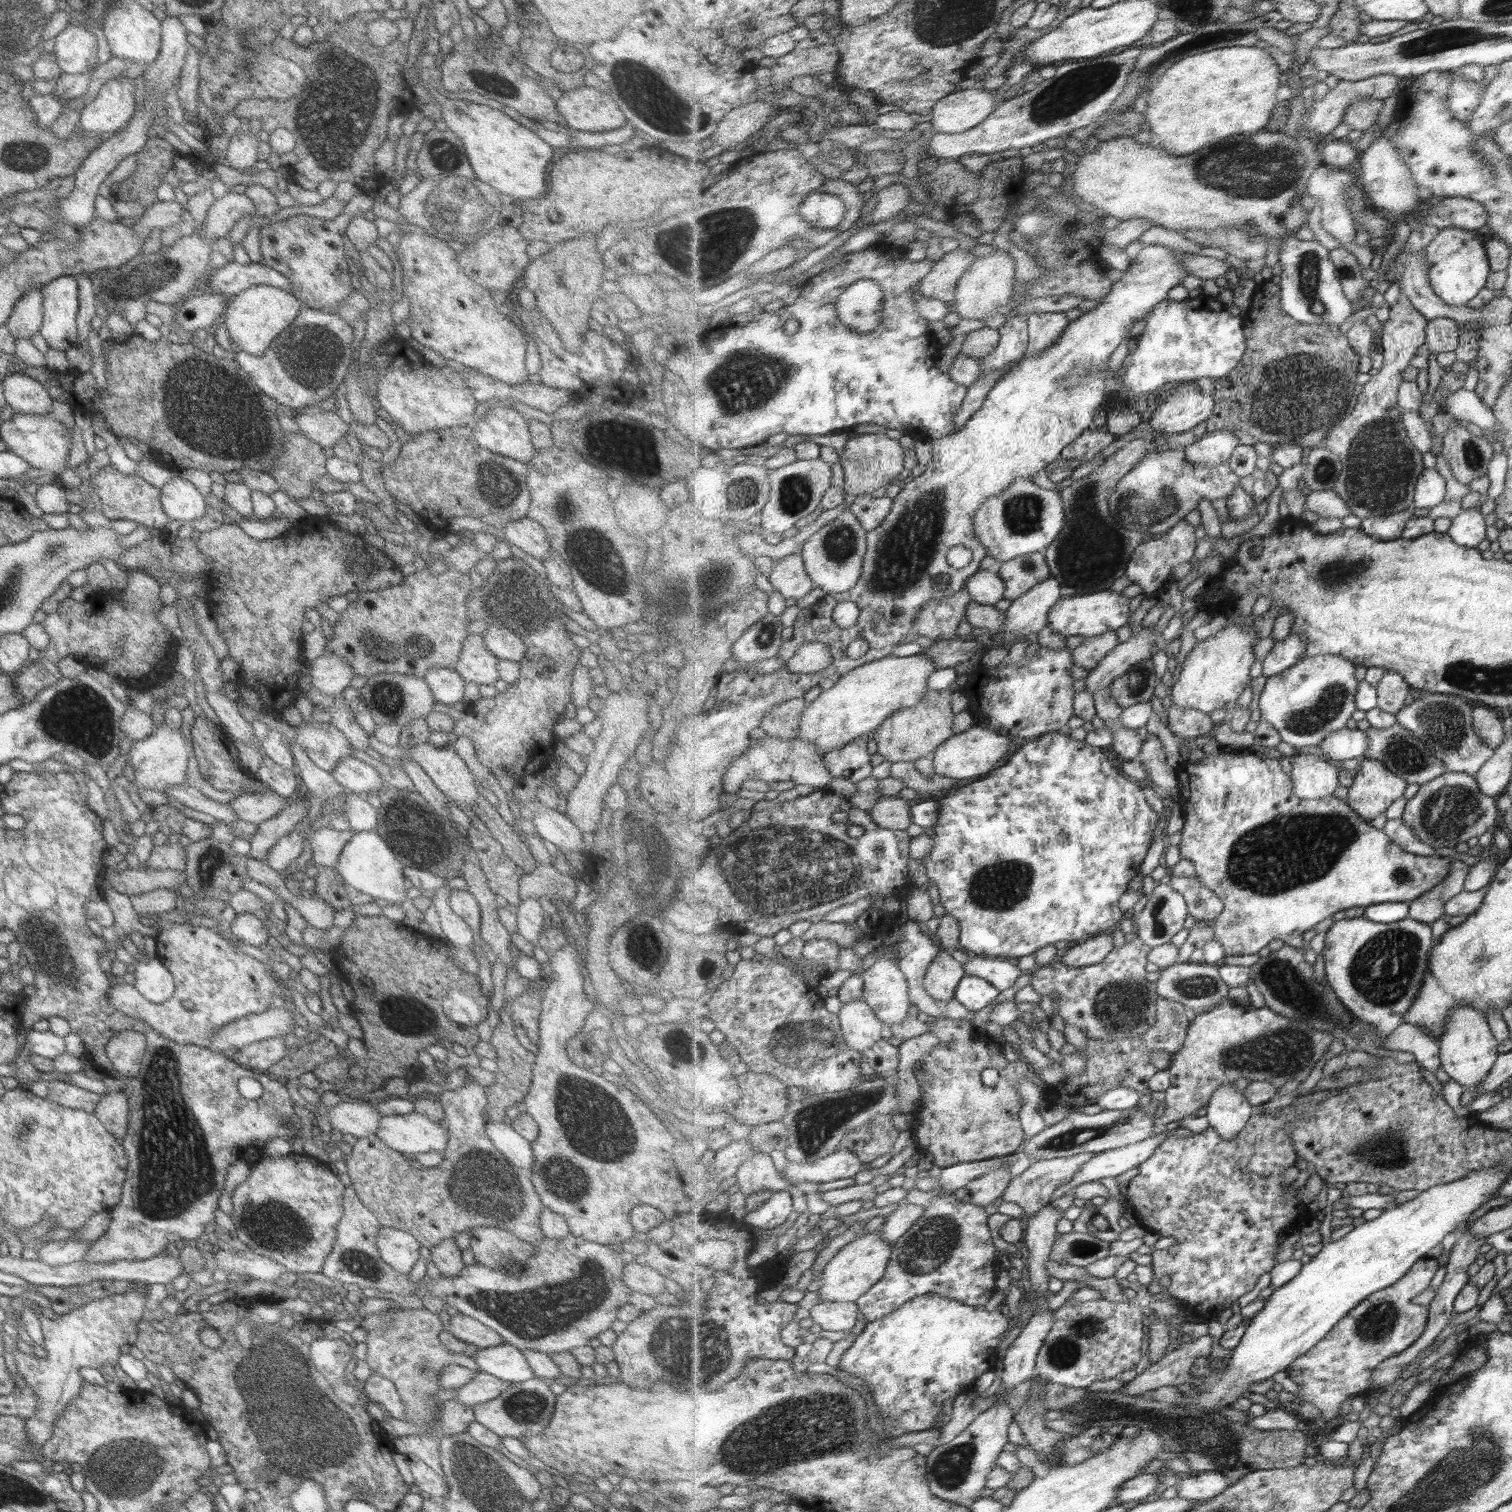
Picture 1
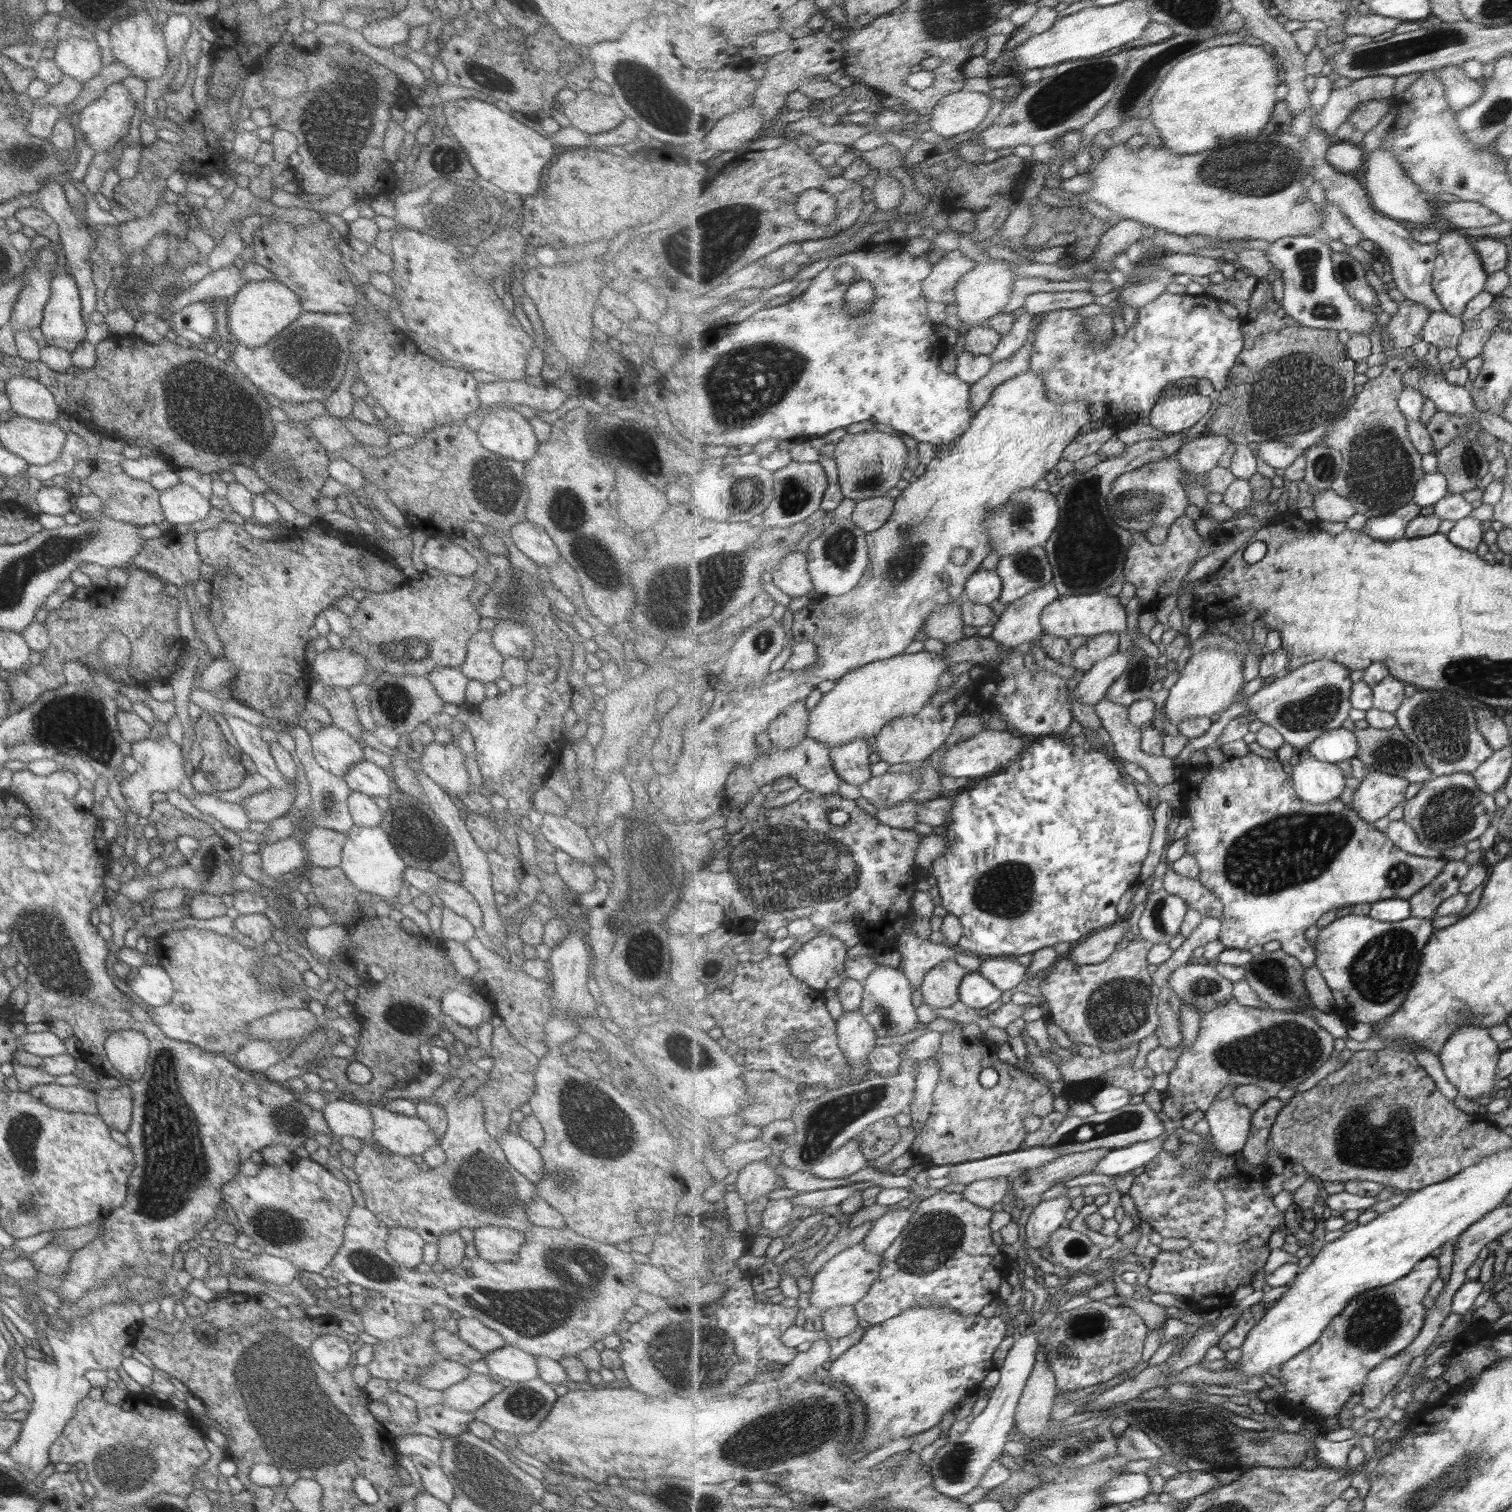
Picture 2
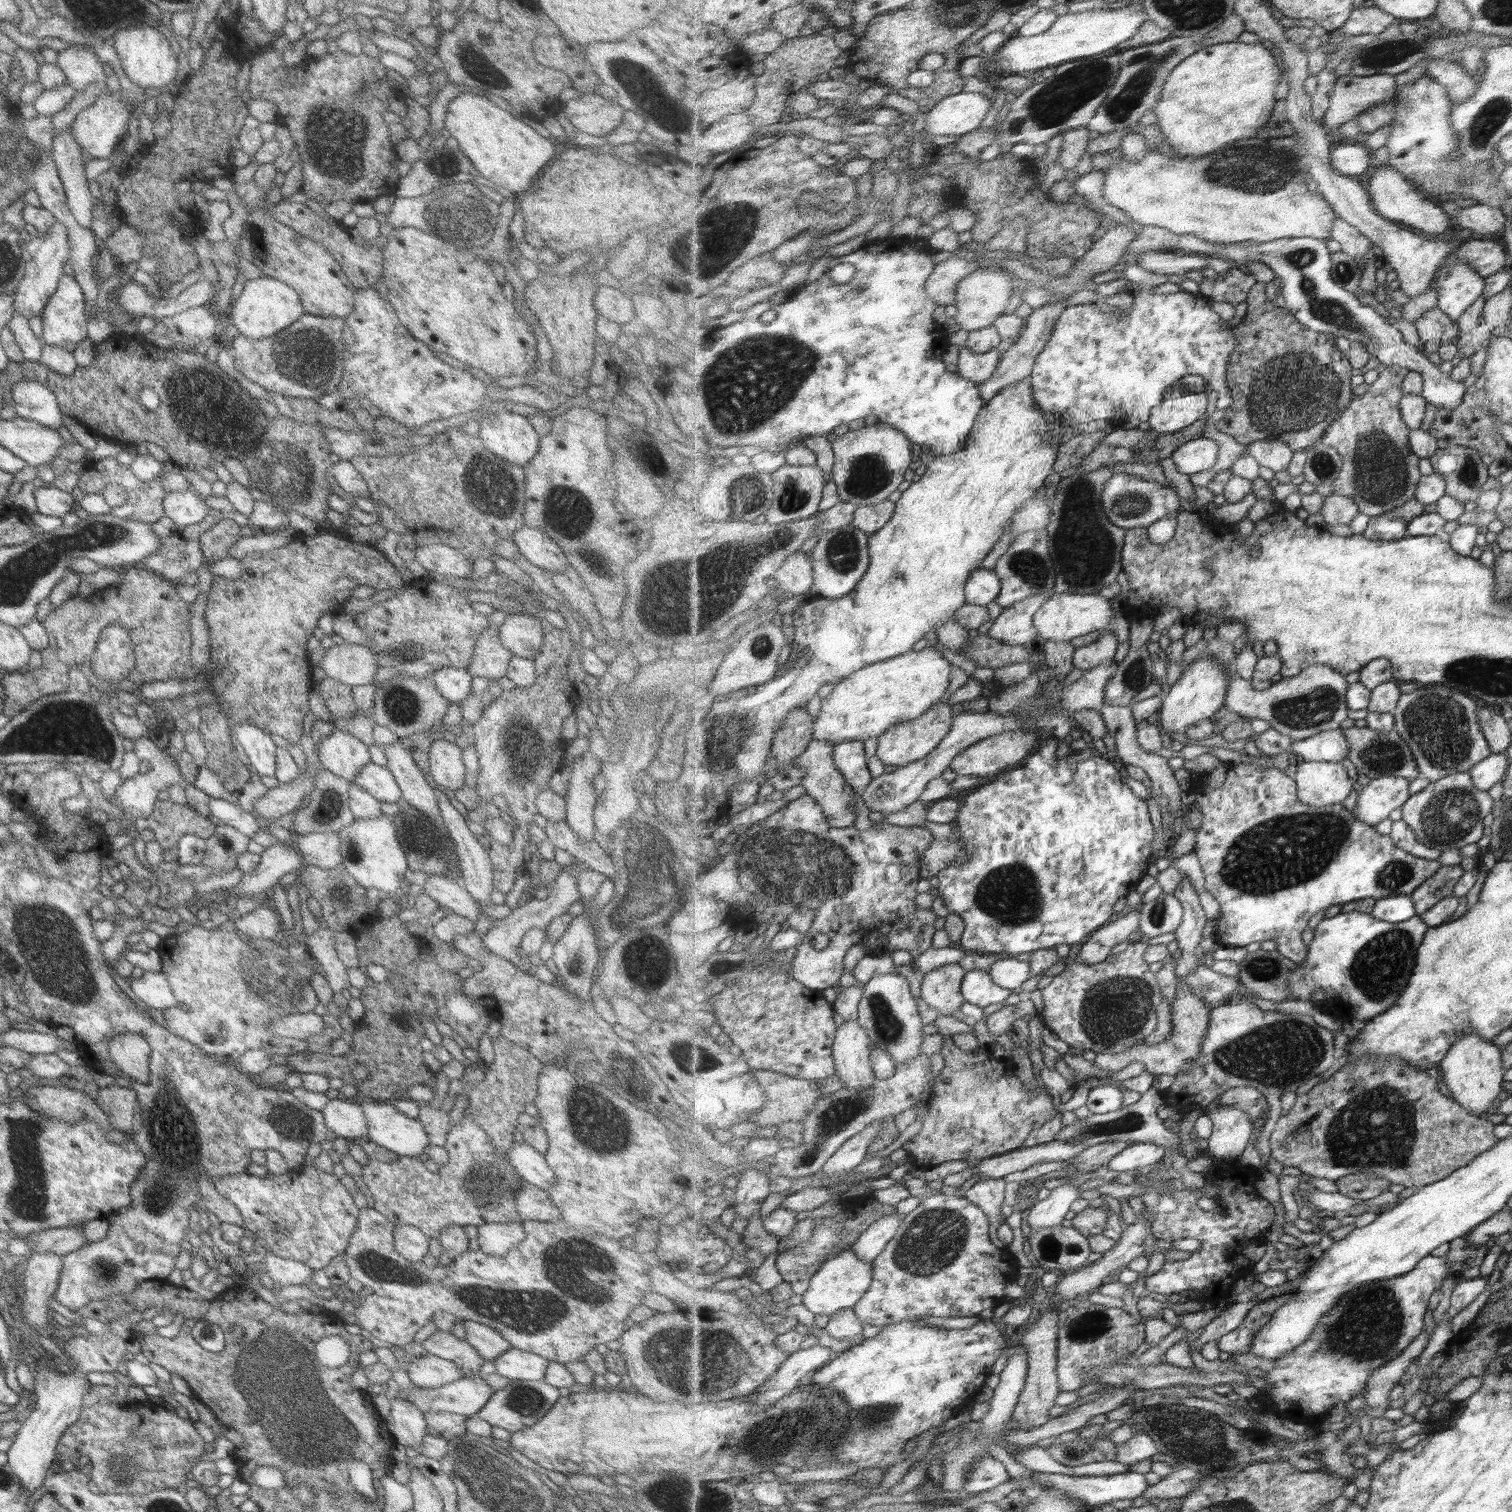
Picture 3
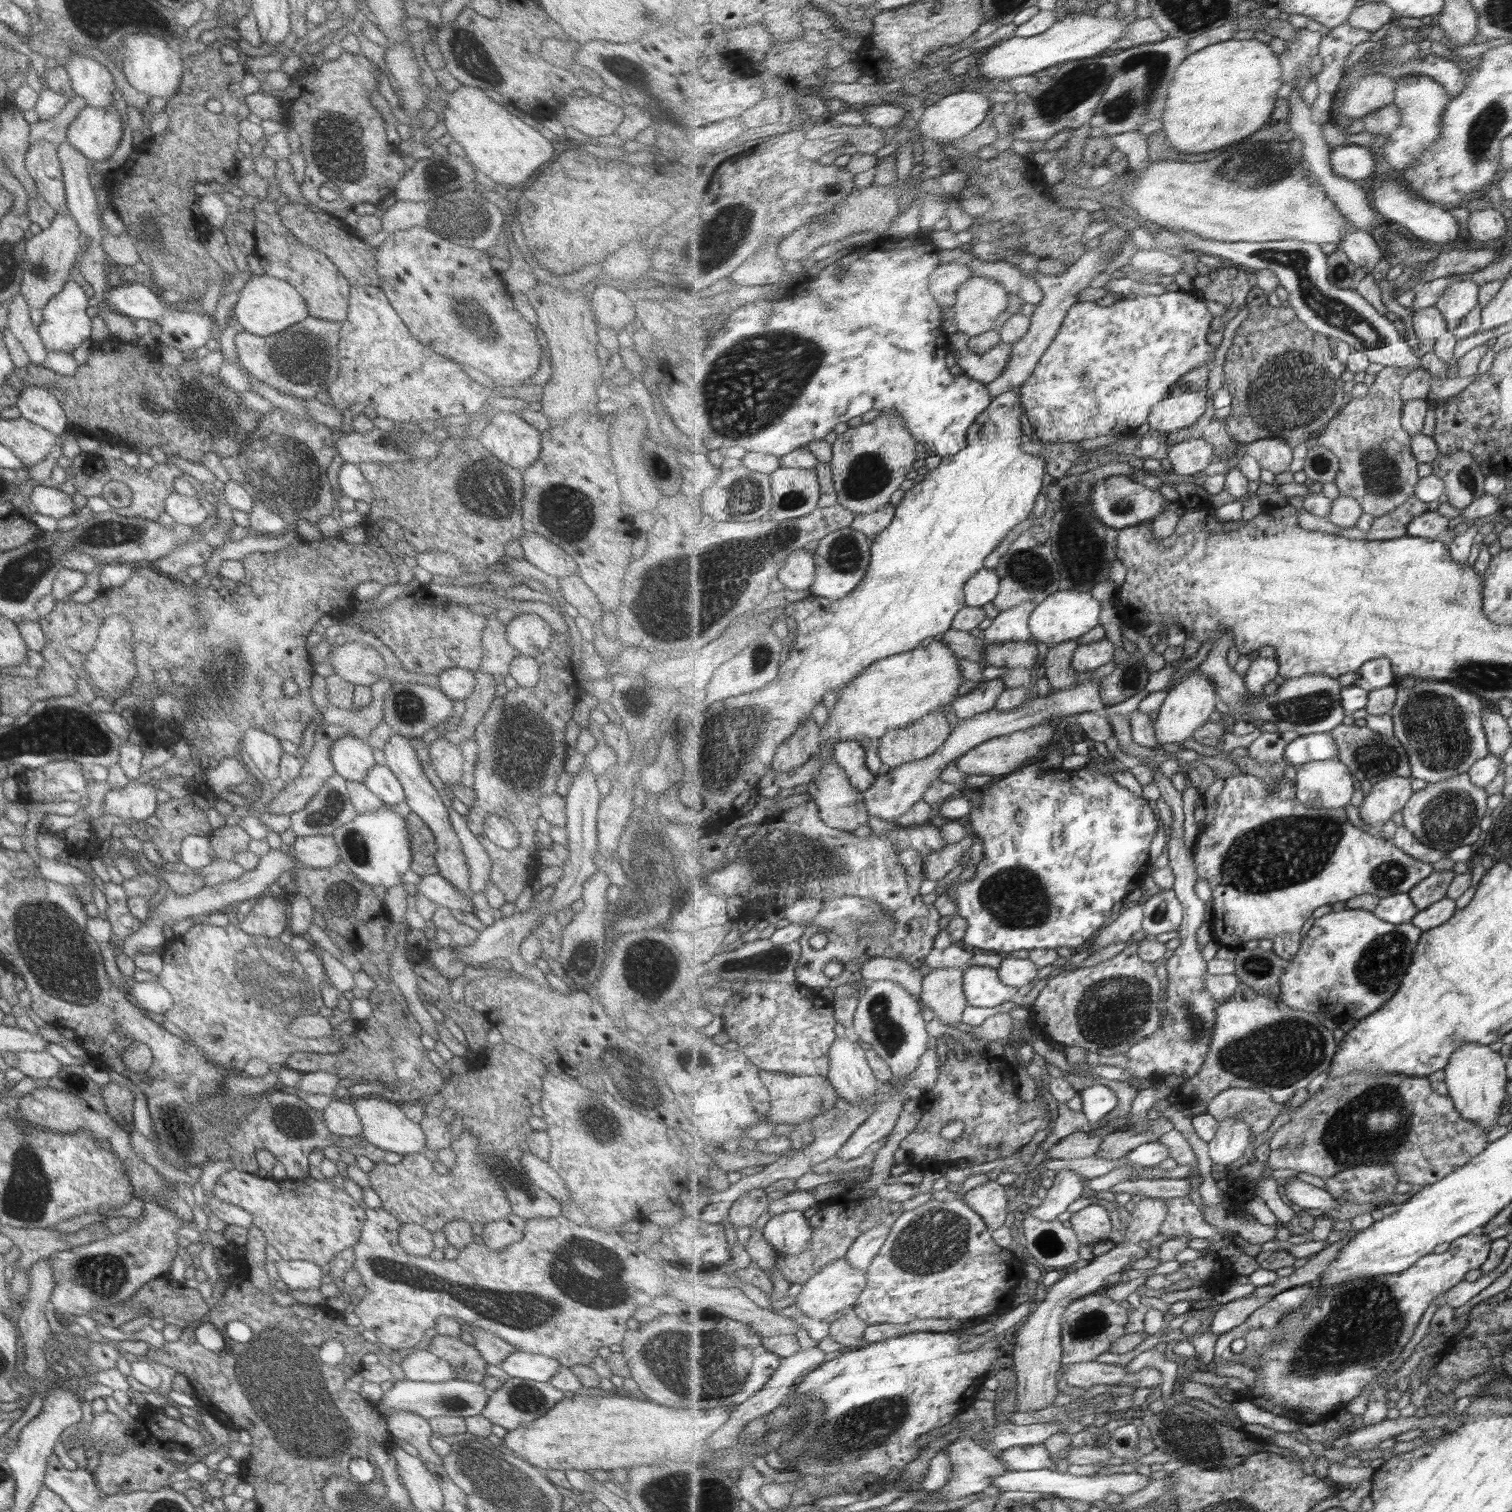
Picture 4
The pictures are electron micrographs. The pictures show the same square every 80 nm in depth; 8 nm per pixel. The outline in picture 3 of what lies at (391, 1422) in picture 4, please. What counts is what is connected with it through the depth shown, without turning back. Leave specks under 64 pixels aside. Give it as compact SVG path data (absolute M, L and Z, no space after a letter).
M391 1397L388 1400L390 1411L386 1417L386 1429L392 1435L395 1444L401 1447L419 1447L426 1435L426 1422L422 1412L402 1398Z

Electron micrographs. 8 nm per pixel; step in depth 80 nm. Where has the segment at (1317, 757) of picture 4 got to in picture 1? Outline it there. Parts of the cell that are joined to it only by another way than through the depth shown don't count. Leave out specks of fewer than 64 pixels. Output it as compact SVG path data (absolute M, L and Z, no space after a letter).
M1343 728L1329 734L1318 747L1327 760L1333 760L1333 763L1351 759L1361 760L1369 750L1369 737L1367 731Z

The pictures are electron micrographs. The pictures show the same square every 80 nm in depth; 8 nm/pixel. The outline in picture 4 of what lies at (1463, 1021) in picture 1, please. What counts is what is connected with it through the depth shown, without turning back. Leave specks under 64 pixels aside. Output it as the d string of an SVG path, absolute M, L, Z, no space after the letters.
M1477 1042L1462 1046L1449 1061L1444 1070L1448 1094L1454 1100L1455 1106L1466 1118L1478 1122L1486 1130L1493 1130L1503 1110L1503 1102L1507 1100L1507 1058Z

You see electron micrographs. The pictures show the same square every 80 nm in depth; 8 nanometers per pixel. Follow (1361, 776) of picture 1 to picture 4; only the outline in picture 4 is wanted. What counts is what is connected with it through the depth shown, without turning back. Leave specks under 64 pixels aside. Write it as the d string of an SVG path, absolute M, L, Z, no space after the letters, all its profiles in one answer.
M1393 776L1375 783L1359 809L1362 822L1379 829L1405 809L1413 793L1412 777Z

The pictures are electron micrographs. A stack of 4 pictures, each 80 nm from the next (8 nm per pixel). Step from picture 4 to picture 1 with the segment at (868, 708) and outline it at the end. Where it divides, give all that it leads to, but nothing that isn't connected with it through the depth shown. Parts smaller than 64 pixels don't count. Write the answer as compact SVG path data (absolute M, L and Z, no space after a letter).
M925 652L906 657L886 656L875 662L868 662L856 670L836 679L836 683L805 708L799 740L807 740L826 755L841 750L856 739L872 735L897 711L913 709L929 694L927 681L937 672L935 659Z

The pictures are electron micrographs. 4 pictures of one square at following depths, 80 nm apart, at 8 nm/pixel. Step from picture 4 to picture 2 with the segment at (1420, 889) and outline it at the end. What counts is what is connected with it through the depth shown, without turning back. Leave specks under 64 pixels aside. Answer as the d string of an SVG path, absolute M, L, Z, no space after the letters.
M1463 859L1449 861L1434 881L1410 898L1412 916L1431 919L1443 902L1460 893L1463 879L1470 870L1471 865Z

